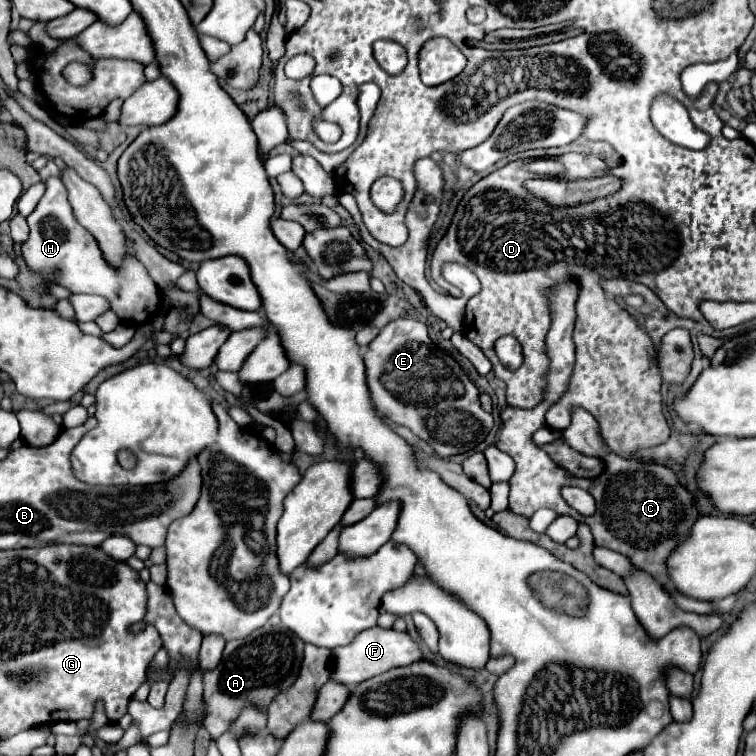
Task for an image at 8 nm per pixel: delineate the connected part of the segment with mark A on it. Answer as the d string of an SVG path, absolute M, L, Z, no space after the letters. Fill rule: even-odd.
M266 624L264 628L252 632L248 638L226 642L218 668L204 672L204 704L208 710L204 728L210 732L210 736L218 738L224 734L246 704L266 712L270 700L286 692L286 688L290 688L290 684L294 684L298 678L302 656L304 642L284 626Z

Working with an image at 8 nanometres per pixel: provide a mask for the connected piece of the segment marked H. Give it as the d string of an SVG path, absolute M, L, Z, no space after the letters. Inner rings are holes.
M50 176L46 182L46 192L40 198L34 212L26 218L30 226L30 236L22 244L22 256L26 264L46 276L58 276L58 284L64 288L86 288L86 290L70 290L72 294L88 292L108 298L116 316L128 324L146 322L160 306L160 290L146 272L146 266L134 256L126 256L122 270L114 270L104 260L94 236L82 228L68 204L66 186L60 176Z

